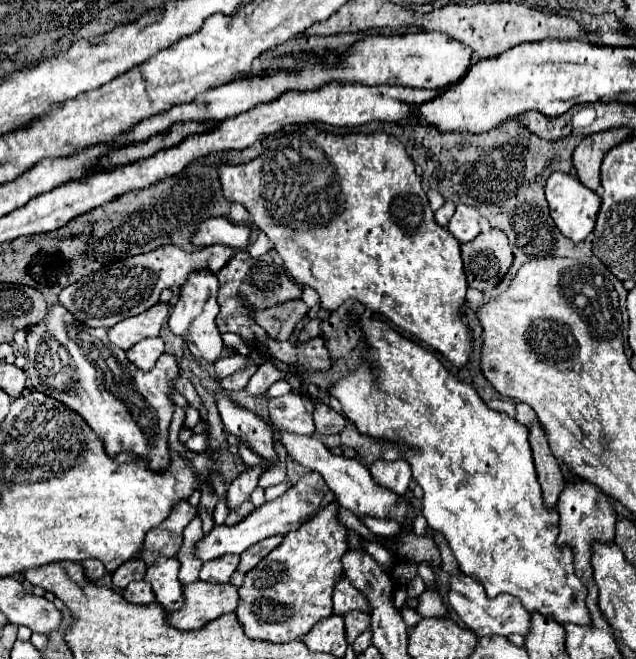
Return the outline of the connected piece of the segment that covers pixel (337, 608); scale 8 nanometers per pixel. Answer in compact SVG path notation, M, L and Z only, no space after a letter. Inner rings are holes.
M342 573L342 577L334 585L334 615L346 615L348 611L354 611L354 609L362 613L372 613L372 607L366 595L362 595L356 587L352 587L352 583Z

